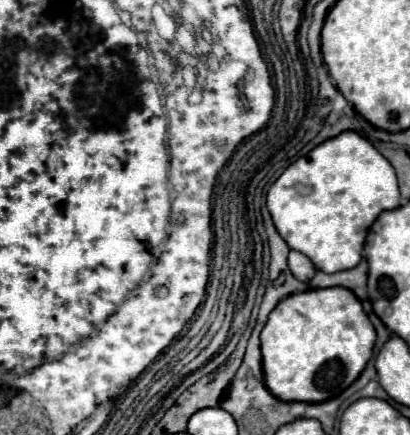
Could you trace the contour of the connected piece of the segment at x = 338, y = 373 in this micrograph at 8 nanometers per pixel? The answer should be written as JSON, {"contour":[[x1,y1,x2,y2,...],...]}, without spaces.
{"contour":[[347,288,297,292,281,300,261,332,263,382,283,402,323,402,349,388,371,358,375,328]]}

